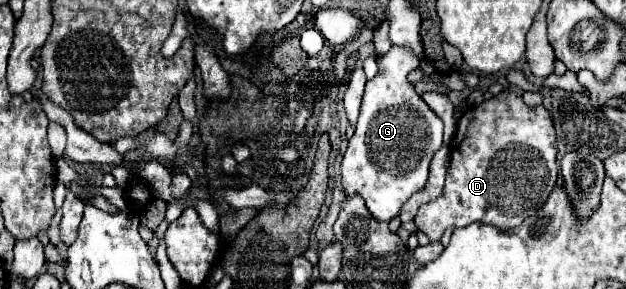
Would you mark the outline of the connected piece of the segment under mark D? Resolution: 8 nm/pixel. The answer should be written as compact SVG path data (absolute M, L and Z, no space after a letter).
M502 91L500 95L492 97L490 101L484 101L482 105L478 105L476 109L464 113L458 121L458 129L456 129L456 135L450 143L450 165L448 165L448 173L446 173L446 185L442 189L442 193L430 201L430 203L424 203L416 217L414 217L414 223L418 227L418 231L426 233L430 237L430 241L440 241L442 233L446 231L446 227L462 227L462 225L470 225L470 223L488 223L488 225L494 225L502 231L506 229L512 229L516 225L520 225L526 217L534 215L546 201L548 201L548 195L552 193L552 189L556 187L556 179L558 179L558 165L556 165L556 133L554 133L554 125L552 125L552 119L550 119L550 113L546 111L546 107L528 107L522 97L514 91Z

